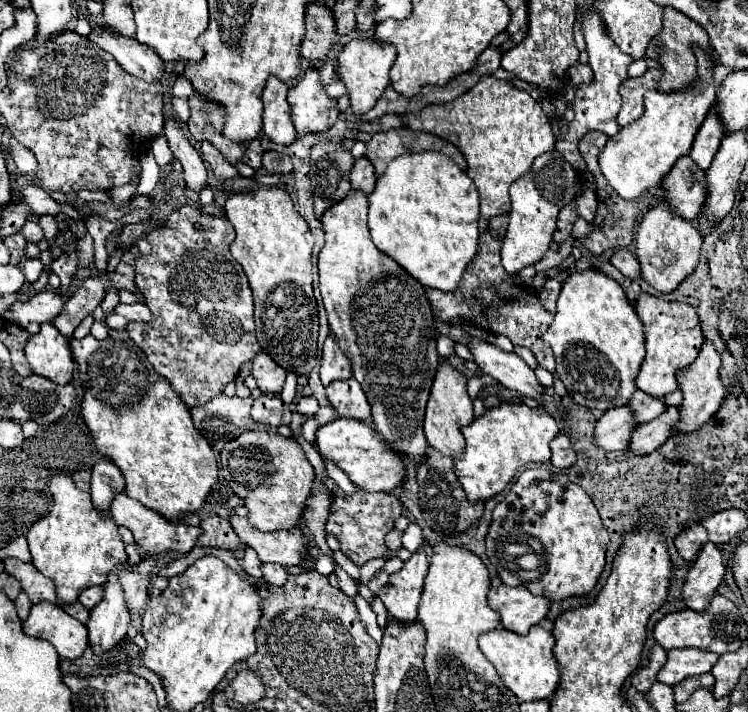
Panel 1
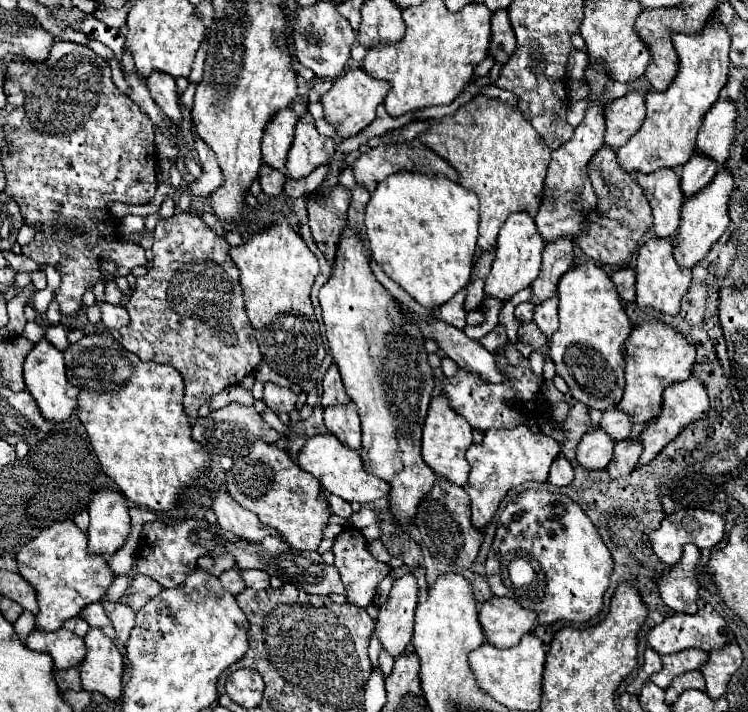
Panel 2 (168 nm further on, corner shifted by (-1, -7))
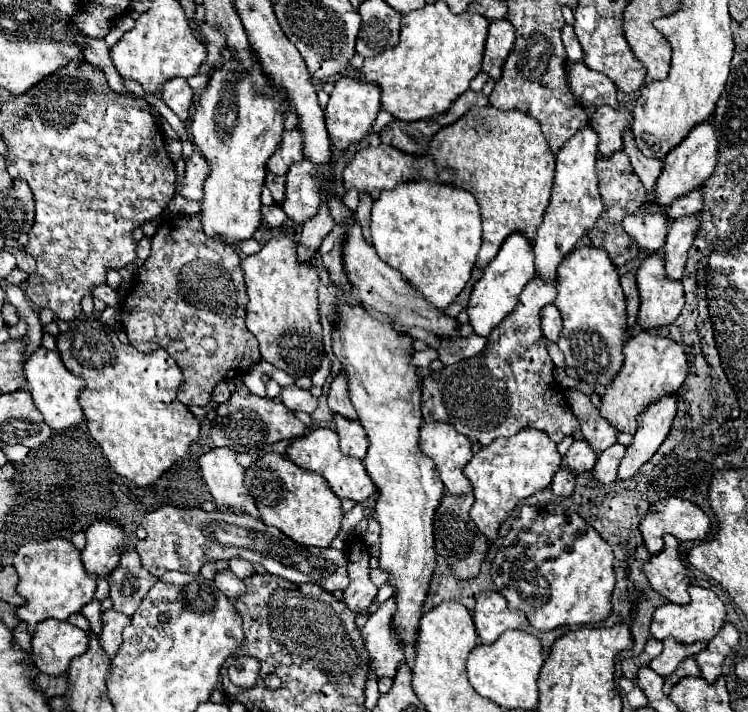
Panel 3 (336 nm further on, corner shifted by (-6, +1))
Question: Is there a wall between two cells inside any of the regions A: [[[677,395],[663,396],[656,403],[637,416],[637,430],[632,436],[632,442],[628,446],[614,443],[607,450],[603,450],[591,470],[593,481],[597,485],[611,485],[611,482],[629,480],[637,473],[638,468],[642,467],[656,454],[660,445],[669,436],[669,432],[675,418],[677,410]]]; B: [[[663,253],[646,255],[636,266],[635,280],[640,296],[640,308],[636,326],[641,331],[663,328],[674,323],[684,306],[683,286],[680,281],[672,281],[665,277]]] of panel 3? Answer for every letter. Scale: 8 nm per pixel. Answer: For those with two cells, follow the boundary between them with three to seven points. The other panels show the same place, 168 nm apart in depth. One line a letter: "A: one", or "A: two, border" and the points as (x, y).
A: two, border (626, 446), (617, 465), (616, 480)
B: one

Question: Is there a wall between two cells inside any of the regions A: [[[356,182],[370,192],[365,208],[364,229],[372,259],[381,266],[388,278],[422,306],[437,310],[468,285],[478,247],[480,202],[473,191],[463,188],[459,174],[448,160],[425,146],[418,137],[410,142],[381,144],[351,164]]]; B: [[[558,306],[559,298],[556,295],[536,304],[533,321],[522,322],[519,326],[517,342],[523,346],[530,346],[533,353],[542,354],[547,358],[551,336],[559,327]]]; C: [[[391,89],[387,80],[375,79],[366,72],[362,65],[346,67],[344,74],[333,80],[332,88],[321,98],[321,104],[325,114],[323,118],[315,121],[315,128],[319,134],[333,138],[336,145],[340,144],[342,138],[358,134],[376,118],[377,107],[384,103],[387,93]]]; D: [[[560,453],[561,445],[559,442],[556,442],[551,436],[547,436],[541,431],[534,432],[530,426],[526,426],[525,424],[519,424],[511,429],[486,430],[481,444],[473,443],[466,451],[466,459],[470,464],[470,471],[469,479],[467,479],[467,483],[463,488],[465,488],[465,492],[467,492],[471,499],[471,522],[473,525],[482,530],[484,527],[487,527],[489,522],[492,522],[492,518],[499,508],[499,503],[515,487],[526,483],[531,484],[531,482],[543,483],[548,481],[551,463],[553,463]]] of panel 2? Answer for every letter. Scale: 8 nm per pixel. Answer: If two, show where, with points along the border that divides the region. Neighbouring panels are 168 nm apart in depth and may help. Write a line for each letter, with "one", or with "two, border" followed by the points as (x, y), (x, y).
A: two, border (457, 182), (442, 173), (424, 173), (401, 169), (387, 175), (370, 193)
B: two, border (534, 320), (534, 323), (549, 339)
C: two, border (324, 118), (334, 126), (336, 135), (341, 139)
D: one

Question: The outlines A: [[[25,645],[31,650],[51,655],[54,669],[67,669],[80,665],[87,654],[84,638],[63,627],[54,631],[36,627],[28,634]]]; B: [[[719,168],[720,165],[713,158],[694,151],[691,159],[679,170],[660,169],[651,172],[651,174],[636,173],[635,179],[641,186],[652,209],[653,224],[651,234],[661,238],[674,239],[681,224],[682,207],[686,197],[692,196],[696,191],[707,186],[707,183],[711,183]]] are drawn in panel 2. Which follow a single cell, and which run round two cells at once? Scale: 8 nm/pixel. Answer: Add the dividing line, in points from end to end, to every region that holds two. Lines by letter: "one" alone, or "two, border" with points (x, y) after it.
A: one
B: two, border (679, 170), (680, 185), (685, 197)

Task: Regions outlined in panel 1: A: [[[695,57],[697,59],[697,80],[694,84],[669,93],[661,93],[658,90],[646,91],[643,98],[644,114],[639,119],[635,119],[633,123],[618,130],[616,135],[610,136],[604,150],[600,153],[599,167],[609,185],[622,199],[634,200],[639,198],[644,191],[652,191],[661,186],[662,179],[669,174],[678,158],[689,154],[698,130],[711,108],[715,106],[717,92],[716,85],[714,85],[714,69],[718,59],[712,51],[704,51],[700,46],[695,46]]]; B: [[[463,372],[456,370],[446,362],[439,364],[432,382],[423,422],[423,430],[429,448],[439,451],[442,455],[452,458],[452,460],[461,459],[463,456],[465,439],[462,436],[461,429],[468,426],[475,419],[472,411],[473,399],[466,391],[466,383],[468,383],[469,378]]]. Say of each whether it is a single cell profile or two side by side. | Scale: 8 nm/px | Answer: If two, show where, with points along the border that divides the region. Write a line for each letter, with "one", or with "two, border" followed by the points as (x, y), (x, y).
A: one
B: one

